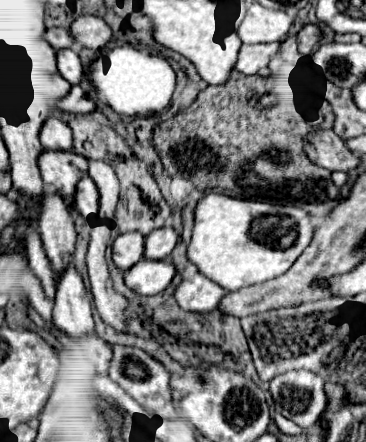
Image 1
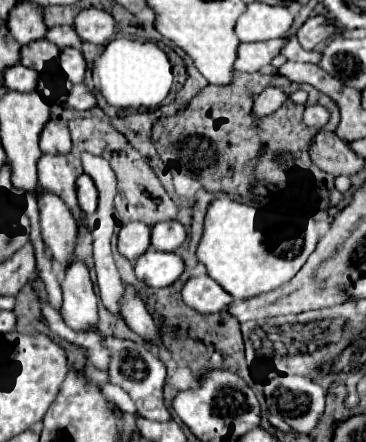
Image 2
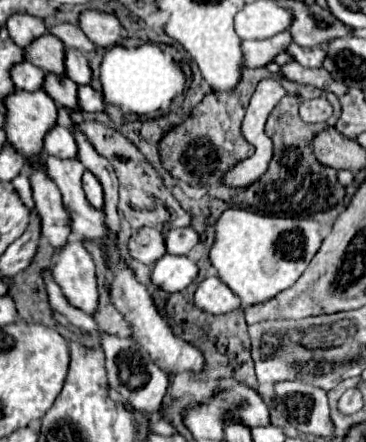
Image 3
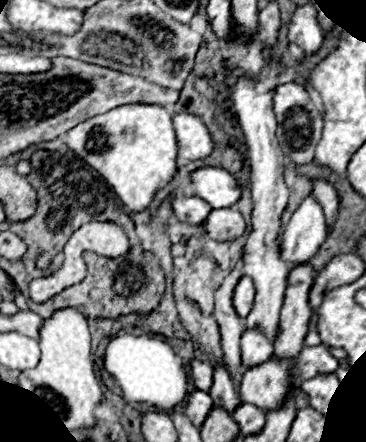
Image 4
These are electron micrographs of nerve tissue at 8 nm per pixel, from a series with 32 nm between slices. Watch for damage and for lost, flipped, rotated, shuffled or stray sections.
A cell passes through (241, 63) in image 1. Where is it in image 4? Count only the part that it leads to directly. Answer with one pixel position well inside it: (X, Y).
(25, 322)

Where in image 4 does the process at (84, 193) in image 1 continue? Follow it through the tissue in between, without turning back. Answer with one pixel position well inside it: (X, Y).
(242, 302)

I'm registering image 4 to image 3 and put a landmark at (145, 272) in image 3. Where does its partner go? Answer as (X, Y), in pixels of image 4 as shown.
(245, 207)

